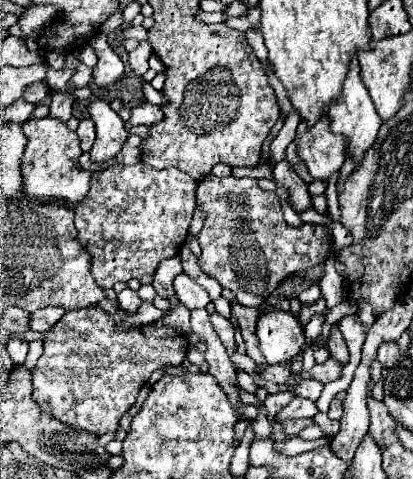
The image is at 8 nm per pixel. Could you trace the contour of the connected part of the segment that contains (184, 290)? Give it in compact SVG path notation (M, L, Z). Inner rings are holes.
M183 272L173 280L173 286L175 286L175 294L177 294L179 302L185 304L189 310L205 308L211 302L209 296L207 296L207 290L203 286L199 286L195 280L191 280Z

